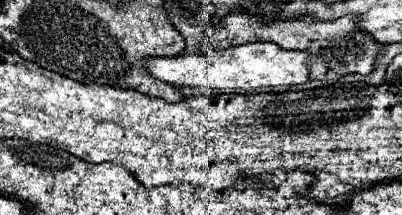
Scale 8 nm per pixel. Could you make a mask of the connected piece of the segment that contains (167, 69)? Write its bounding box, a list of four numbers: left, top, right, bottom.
[145,42,309,92]

